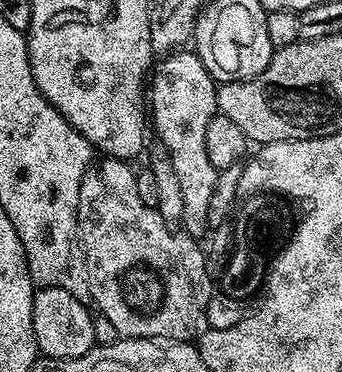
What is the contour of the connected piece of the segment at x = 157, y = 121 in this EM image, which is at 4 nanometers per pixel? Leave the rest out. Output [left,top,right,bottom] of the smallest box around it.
[147,51,219,239]

